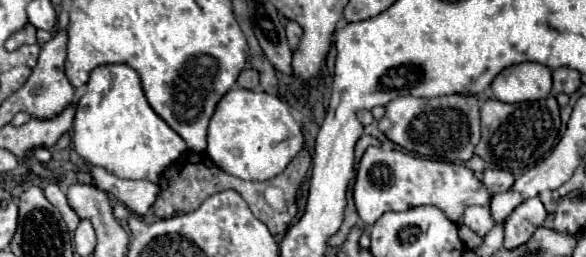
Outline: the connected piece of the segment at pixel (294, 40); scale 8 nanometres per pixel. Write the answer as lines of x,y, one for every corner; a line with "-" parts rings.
288,22
284,28
286,28
288,44
290,44
292,48
296,48
296,46
298,46
298,42
300,42
300,36
302,36
302,28
300,28
296,22

